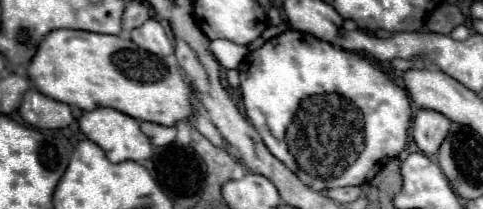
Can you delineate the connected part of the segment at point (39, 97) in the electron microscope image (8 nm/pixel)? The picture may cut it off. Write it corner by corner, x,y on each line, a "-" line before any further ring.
30,88
26,92
18,112
28,126
34,126
38,130
66,128
74,120
68,104
52,100
42,92
38,92
36,88

